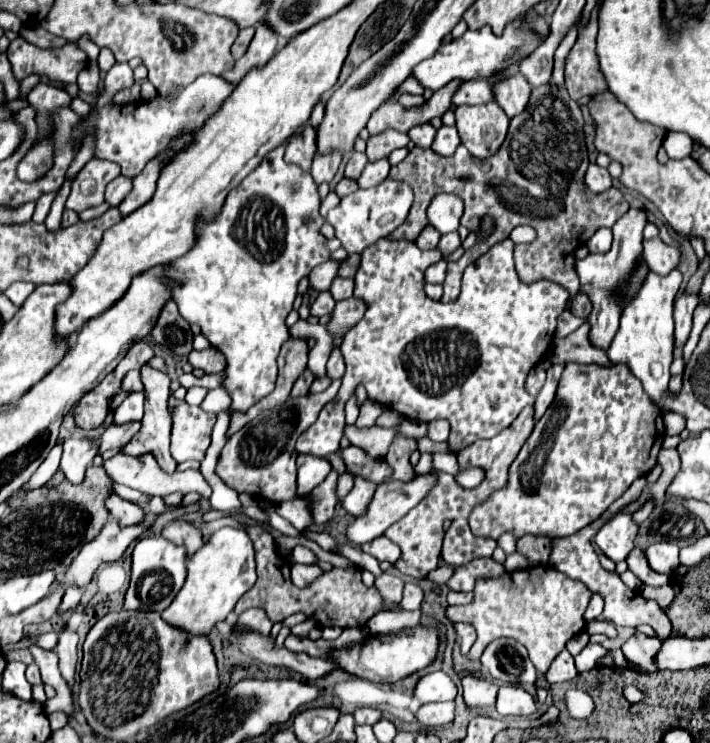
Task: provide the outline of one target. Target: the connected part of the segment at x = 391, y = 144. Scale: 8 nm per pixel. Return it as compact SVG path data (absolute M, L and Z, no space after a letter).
M385 130L385 132L377 134L377 136L371 136L367 140L367 156L369 156L369 162L387 158L393 150L403 148L407 144L409 144L409 136L407 134L401 134L397 130Z

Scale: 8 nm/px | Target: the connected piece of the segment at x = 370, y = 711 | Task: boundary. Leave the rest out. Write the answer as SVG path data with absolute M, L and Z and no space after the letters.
M357 708L353 712L353 716L355 716L357 724L371 724L373 726L375 722L381 720L381 710L377 710L377 708Z

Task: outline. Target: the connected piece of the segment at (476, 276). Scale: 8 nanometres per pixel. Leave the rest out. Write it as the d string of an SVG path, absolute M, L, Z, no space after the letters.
M505 239L495 244L487 254L467 266L461 284L461 296L455 302L441 304L425 296L423 272L431 264L431 250L423 252L409 240L389 240L367 246L361 252L361 266L355 274L355 296L365 300L367 312L345 336L341 352L347 364L339 396L327 402L313 426L299 438L299 452L313 456L327 456L339 448L345 428L345 400L363 382L367 394L385 408L399 410L409 420L431 422L435 418L449 418L451 422L451 450L459 452L479 438L493 438L509 426L517 414L535 400L525 392L527 372L545 356L553 338L557 316L565 310L569 292L555 282L541 280L535 284L521 284L513 262L514 243Z

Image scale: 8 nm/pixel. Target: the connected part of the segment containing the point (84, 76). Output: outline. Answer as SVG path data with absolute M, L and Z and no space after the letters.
M89 62L89 66L85 68L85 72L81 72L79 74L79 78L77 78L77 86L79 86L79 90L81 92L85 92L85 94L91 94L91 96L97 96L99 92L99 66L97 66L97 62Z

